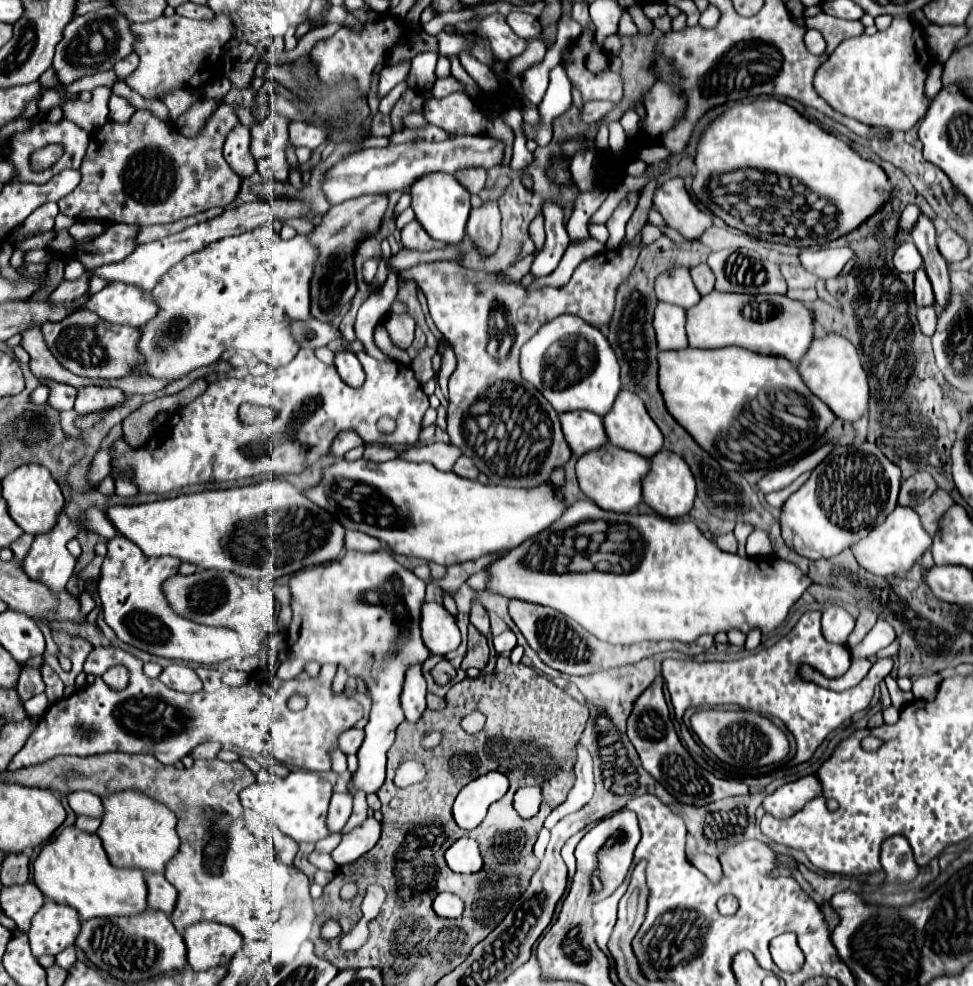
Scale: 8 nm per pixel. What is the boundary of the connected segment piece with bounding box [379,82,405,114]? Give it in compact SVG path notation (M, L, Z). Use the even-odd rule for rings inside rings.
M401 82L401 84L397 84L397 88L395 90L391 90L381 102L379 102L379 112L381 114L389 114L391 112L391 108L393 108L393 104L401 98L401 94L405 92L405 82Z

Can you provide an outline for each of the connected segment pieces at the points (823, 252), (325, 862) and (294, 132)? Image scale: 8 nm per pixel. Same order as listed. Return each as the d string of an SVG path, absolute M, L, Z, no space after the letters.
M813 246L813 248L805 248L799 258L809 272L821 278L829 278L829 276L837 276L843 270L843 266L851 260L851 256L853 256L851 248Z
M311 852L309 854L309 860L317 866L317 868L323 868L323 870L335 870L337 868L337 864L333 862L333 858L331 858L331 854L319 854L319 852Z
M289 122L289 140L291 144L305 146L305 148L319 148L325 142L325 136L329 132L321 126L309 124L309 122Z

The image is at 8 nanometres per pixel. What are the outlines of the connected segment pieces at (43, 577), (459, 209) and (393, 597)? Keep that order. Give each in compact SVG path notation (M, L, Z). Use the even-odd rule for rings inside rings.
M61 514L51 532L35 536L35 542L29 548L27 556L19 562L25 574L31 580L43 582L51 592L59 594L65 588L75 566L75 558L65 546L69 538L75 538L75 534L77 524Z
M435 174L435 176L425 176L419 180L419 184L411 186L411 208L415 212L415 218L419 224L429 232L439 242L445 244L459 244L465 238L465 226L469 218L469 192L457 182L455 176L447 174Z
M377 550L377 552L347 552L339 560L303 568L289 578L289 590L291 590L291 610L293 610L293 620L287 630L289 658L279 664L277 676L283 680L297 678L299 674L305 672L305 664L309 662L317 662L319 666L335 664L335 666L343 666L349 676L361 678L373 700L371 716L365 726L365 740L357 752L359 768L351 776L353 788L349 788L347 792L335 792L329 804L327 824L333 832L339 832L351 816L353 790L363 790L365 794L373 794L383 786L387 750L395 740L395 728L403 722L399 696L405 682L405 672L411 666L423 664L431 656L431 652L421 640L421 628L419 628L421 606L425 602L425 582L419 580L411 570L401 566L389 550Z

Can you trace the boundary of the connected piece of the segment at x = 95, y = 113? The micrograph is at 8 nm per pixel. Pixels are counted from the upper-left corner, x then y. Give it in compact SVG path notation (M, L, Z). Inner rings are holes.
M99 86L92 91L91 102L83 100L63 100L61 110L67 120L73 120L81 128L85 128L89 134L95 132L95 128L101 128L107 122L107 102L111 98L109 86Z

